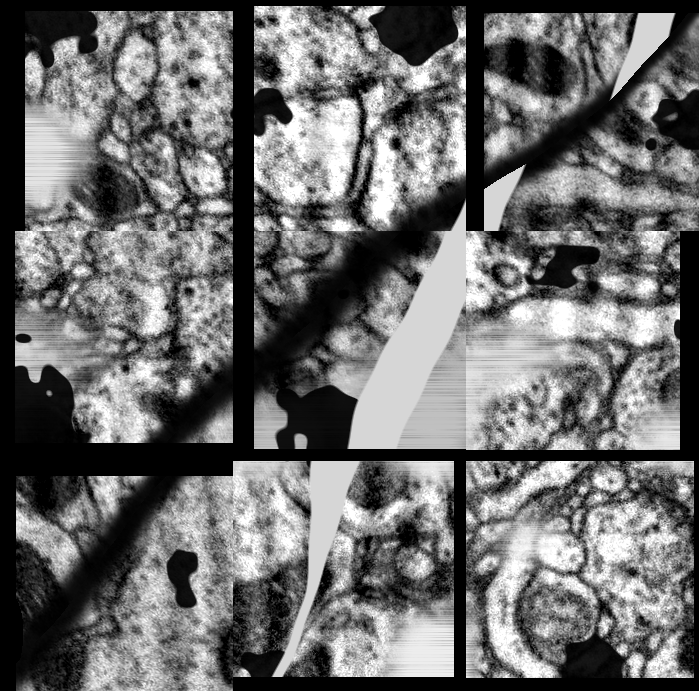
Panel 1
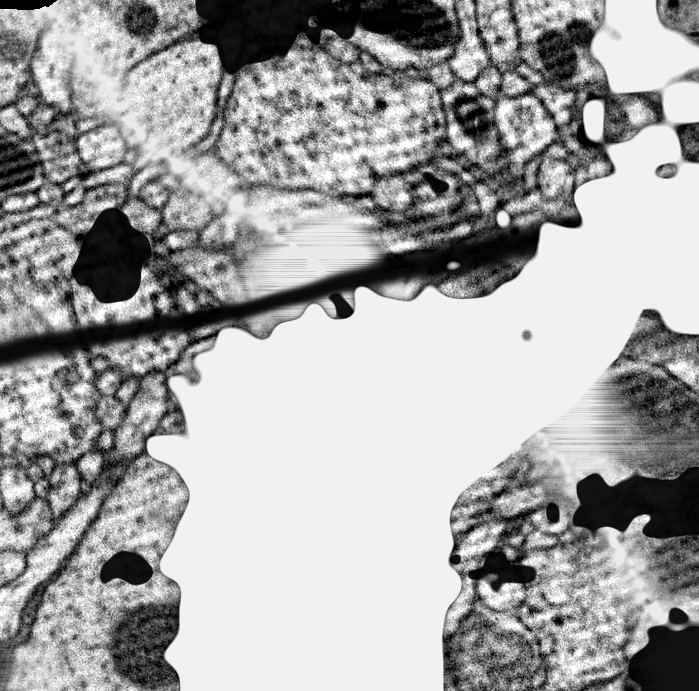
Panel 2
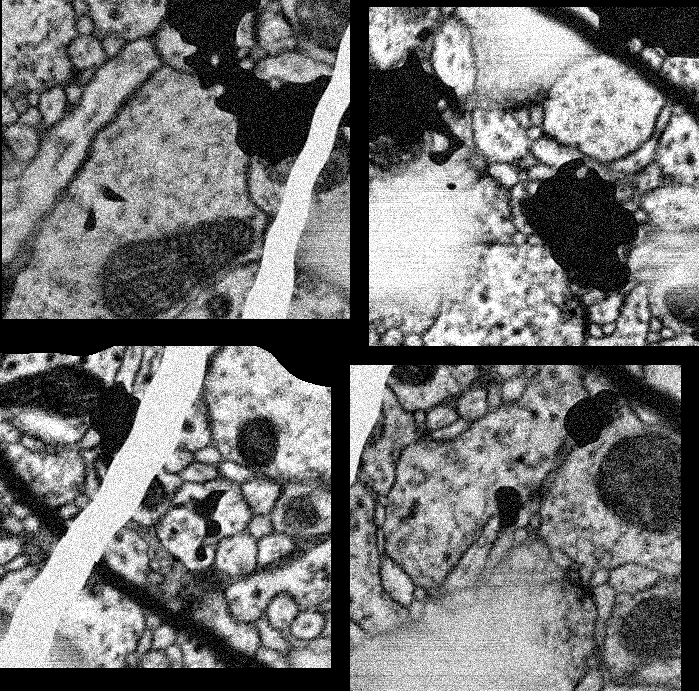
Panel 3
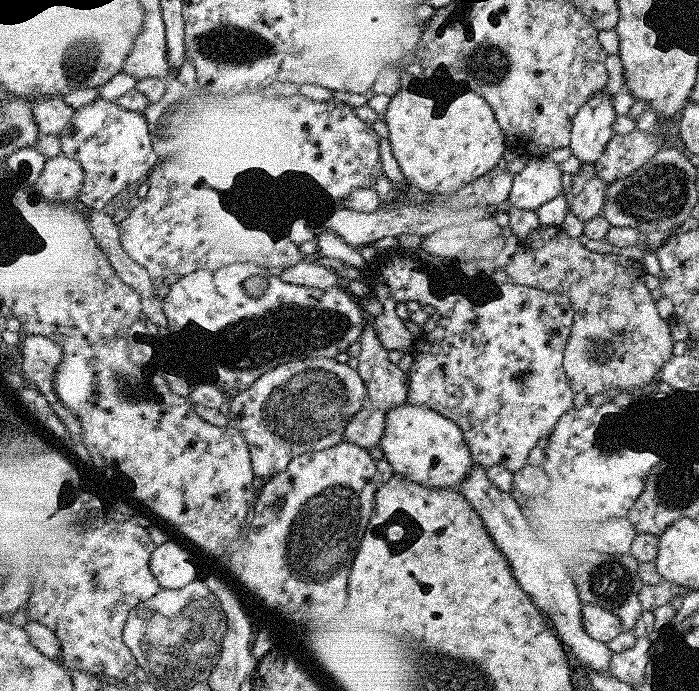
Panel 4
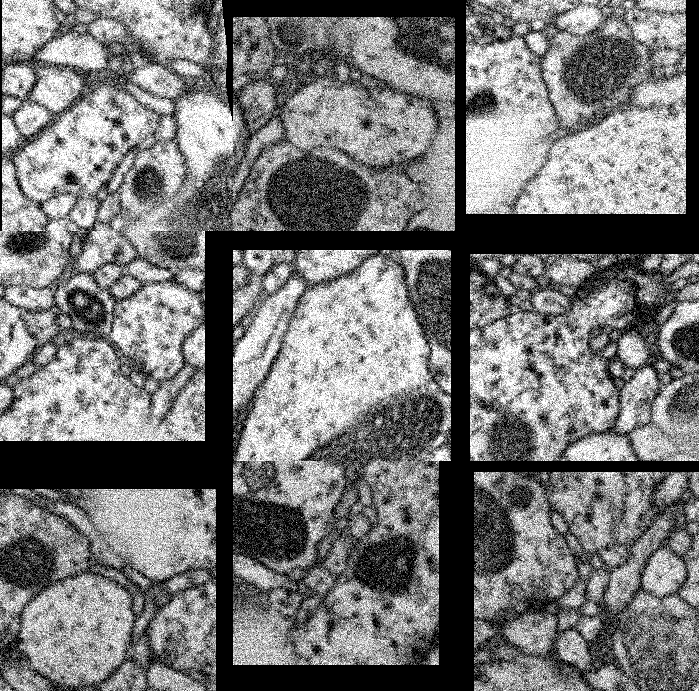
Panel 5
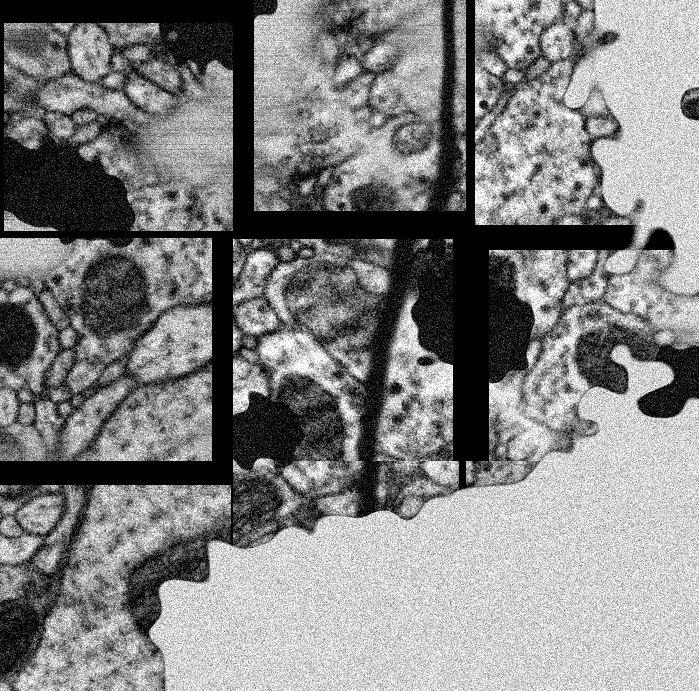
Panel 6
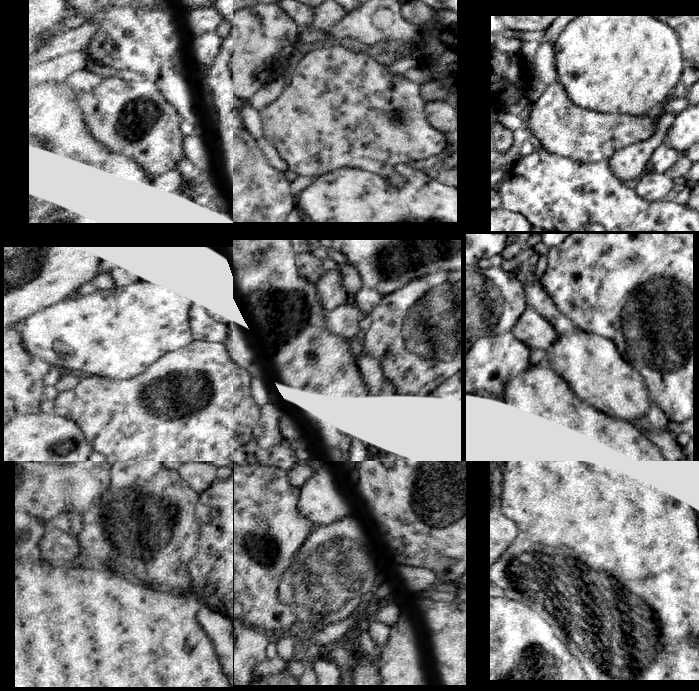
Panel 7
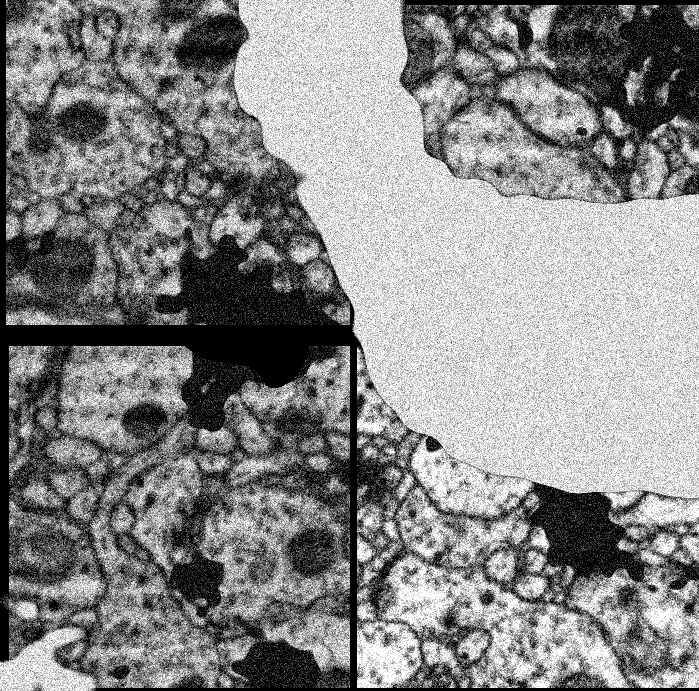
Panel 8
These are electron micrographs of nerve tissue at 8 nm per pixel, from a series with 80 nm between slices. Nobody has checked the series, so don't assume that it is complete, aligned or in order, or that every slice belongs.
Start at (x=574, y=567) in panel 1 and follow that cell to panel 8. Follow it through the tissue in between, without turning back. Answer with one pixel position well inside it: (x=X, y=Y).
(x=240, y=221)

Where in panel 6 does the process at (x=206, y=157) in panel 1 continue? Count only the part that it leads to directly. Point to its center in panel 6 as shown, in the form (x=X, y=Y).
(x=148, y=97)

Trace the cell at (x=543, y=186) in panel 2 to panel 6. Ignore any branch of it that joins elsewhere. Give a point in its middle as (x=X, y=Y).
(x=557, y=43)

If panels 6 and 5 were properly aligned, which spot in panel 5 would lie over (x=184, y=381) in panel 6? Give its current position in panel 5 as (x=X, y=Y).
(x=343, y=283)

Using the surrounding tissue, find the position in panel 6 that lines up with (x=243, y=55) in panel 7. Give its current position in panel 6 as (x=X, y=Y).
(x=520, y=26)

